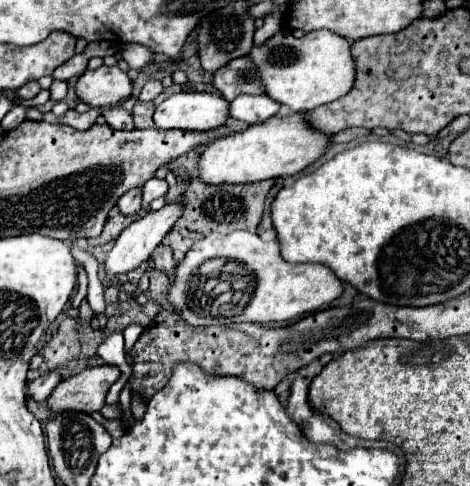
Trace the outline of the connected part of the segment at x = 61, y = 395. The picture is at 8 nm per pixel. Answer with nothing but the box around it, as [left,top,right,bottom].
[48,365,122,411]

